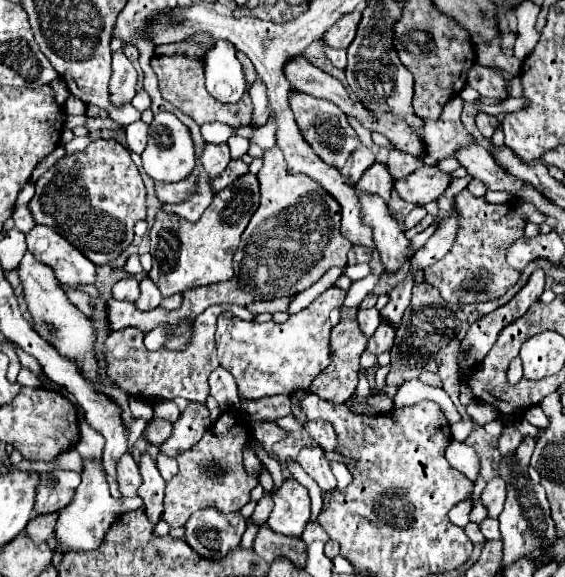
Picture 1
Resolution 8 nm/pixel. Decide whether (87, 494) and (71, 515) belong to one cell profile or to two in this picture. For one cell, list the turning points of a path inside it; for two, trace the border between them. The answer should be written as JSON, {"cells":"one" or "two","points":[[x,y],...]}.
{"cells":"one","points":[[80,502]]}

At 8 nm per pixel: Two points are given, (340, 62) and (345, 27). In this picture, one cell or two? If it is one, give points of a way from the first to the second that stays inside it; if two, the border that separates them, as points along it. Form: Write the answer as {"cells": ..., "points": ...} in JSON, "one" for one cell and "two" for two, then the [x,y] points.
{"cells":"two","points":[[322,40],[324,40],[324,42],[326,42],[326,44],[328,44],[328,46],[331,46],[332,48],[347,49]]}

